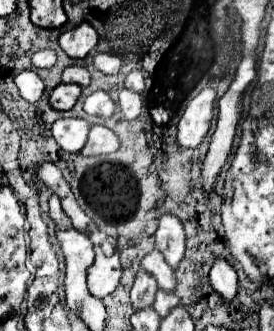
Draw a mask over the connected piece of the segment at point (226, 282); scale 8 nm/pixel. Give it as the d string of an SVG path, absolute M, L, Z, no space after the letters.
M217 259L217 263L213 265L211 273L209 273L209 281L211 281L211 287L215 293L219 293L219 297L227 303L231 303L237 295L237 273L235 269L223 261L223 259Z

